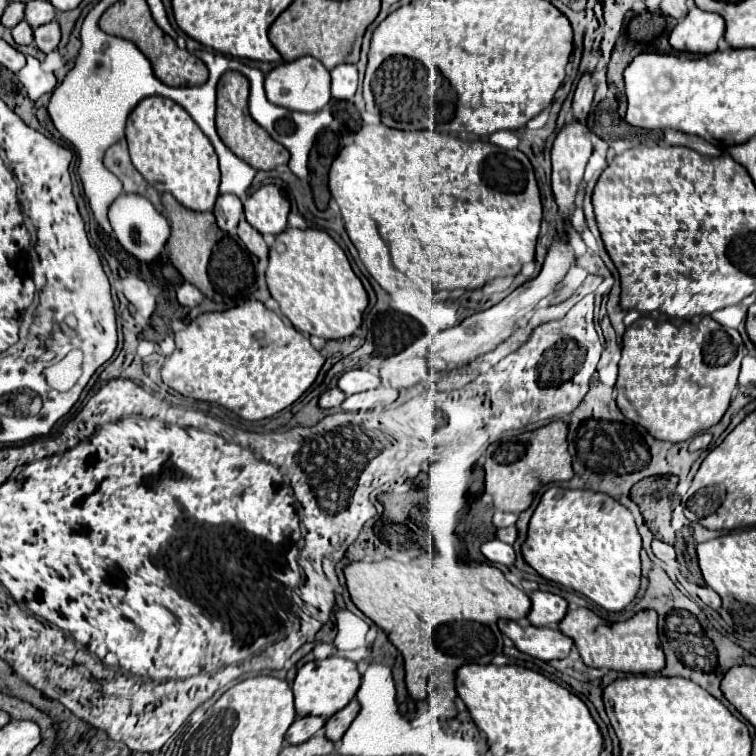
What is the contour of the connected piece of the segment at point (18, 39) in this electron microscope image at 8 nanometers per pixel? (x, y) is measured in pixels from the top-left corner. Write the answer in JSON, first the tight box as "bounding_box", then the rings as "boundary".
{"bounding_box":[11,21,33,47],"boundary":[[[21,21],[19,25],[15,25],[15,27],[11,29],[11,35],[13,35],[13,41],[15,41],[17,45],[27,47],[27,45],[33,43],[33,29],[31,29],[25,21]]]}

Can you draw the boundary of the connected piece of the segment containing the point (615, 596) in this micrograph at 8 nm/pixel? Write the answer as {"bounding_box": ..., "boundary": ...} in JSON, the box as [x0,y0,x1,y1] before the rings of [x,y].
{"bounding_box":[521,487,641,611],"boundary":[[[563,487],[547,489],[539,507],[531,517],[529,533],[521,549],[525,561],[541,577],[583,593],[585,597],[589,597],[591,601],[595,601],[607,611],[625,609],[639,591],[641,535],[637,531],[633,513],[605,493],[595,493],[588,489],[563,489]]]}

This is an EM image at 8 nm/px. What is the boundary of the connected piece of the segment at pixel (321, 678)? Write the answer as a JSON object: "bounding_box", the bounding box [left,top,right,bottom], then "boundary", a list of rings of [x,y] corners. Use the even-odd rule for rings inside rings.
{"bounding_box":[293,655,361,717],"boundary":[[[333,655],[321,661],[307,661],[299,671],[293,681],[293,695],[295,695],[295,713],[297,717],[307,717],[307,715],[321,715],[321,717],[331,717],[339,709],[343,709],[357,693],[361,685],[361,673],[357,665],[351,659]]]}

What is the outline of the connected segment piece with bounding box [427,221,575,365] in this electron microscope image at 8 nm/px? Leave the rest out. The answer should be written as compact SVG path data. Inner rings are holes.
M567 221L559 223L557 233L555 233L555 237L553 237L553 245L551 245L549 251L547 251L547 257L545 257L545 263L543 263L541 273L539 273L535 279L523 283L519 289L515 289L511 295L507 295L507 297L505 297L501 303L497 303L495 307L467 317L463 323L459 323L459 325L453 327L451 331L441 331L441 333L437 333L437 335L433 337L431 347L429 347L427 359L429 359L431 363L437 361L437 359L441 359L441 361L445 361L445 363L449 363L449 365L457 365L457 363L465 363L465 361L469 361L469 359L473 359L473 357L477 357L477 355L489 353L489 351L493 351L499 343L503 343L505 339L509 339L515 323L517 323L527 311L531 311L541 299L549 297L549 295L557 289L557 285L563 281L563 277L567 275L571 263L575 261L575 253L573 253L571 239L569 239L571 233L573 233L571 223L567 223ZM471 325L477 325L477 331L475 331L473 335L467 333L467 327L471 327ZM443 335L447 335L445 341L443 341Z

